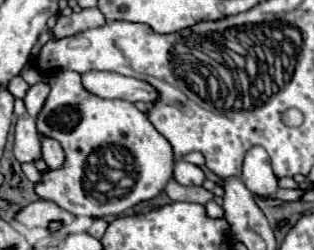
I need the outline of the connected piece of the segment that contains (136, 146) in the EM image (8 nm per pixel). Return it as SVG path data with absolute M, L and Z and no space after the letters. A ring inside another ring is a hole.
M59 70L49 80L51 92L47 96L45 106L41 108L37 116L37 132L39 136L49 136L59 140L65 156L67 156L67 168L61 170L49 170L43 174L43 182L37 184L35 192L49 202L55 202L63 210L75 214L75 216L89 216L89 218L107 218L107 216L119 216L125 210L133 208L135 204L143 200L155 198L169 178L173 176L173 148L167 142L165 136L161 136L149 118L137 110L131 102L125 100L105 100L95 98L95 94L87 94L81 84L81 76L77 72ZM101 148L123 148L125 152L97 152Z

